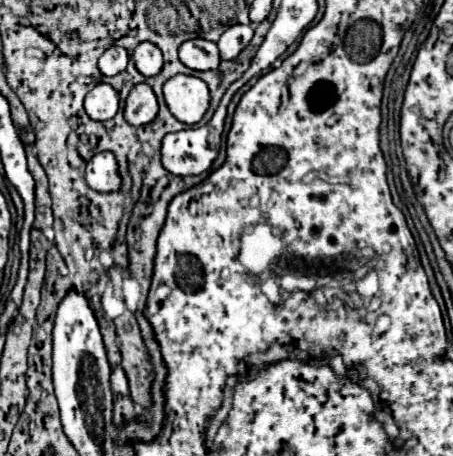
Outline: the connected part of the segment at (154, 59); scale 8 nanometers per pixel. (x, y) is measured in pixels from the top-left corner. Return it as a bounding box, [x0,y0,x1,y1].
[132,43,162,77]

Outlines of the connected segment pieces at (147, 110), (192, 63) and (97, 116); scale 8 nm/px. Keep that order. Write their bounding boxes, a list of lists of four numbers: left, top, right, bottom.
[[124,83,158,127],[180,39,220,71],[84,83,118,121]]

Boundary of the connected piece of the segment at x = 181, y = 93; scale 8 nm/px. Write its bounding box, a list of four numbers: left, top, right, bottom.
[164,75,210,123]

